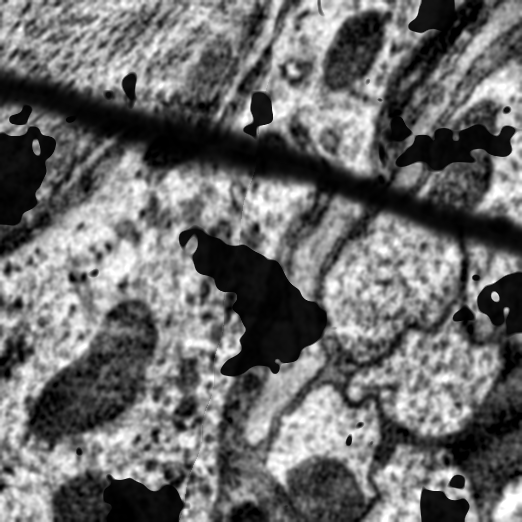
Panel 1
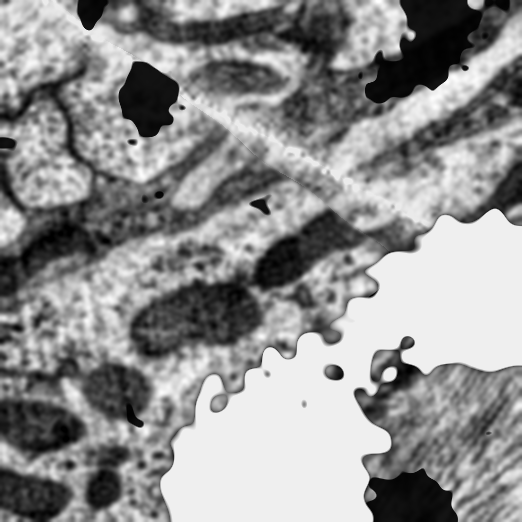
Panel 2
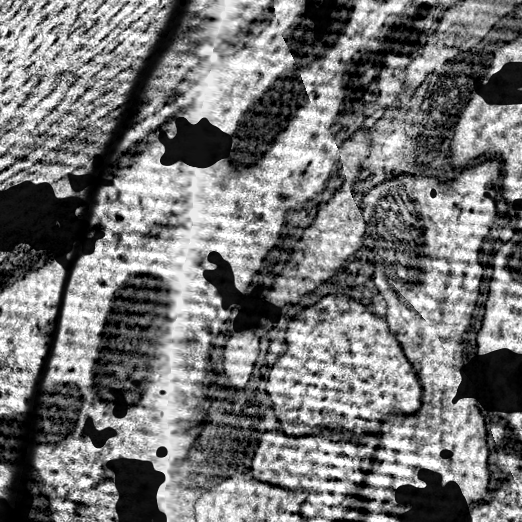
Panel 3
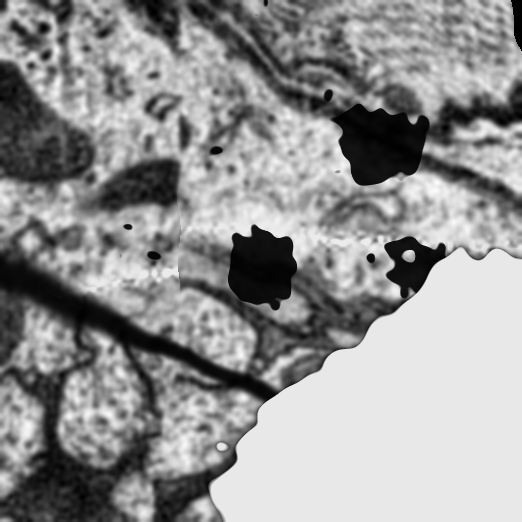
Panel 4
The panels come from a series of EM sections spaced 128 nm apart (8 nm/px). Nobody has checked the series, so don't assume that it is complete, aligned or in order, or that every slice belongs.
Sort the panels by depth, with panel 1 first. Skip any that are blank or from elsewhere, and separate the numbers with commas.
1, 4, 3, 2

